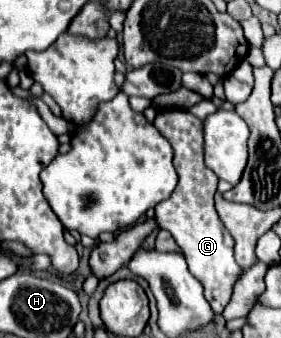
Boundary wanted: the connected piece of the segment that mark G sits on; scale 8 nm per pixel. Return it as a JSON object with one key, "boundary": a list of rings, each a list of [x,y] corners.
{"boundary":[[[167,110],[167,112],[159,112],[153,124],[163,136],[167,136],[167,140],[169,140],[169,144],[173,148],[173,164],[175,164],[175,170],[179,174],[179,184],[171,192],[171,196],[155,206],[155,218],[157,218],[161,228],[165,228],[165,230],[169,230],[173,234],[173,238],[177,240],[177,244],[183,250],[183,256],[185,256],[185,260],[189,264],[191,274],[203,284],[207,302],[211,304],[215,314],[221,314],[223,308],[229,304],[231,294],[233,294],[233,286],[239,280],[243,270],[241,270],[241,266],[235,264],[233,238],[223,228],[223,224],[221,224],[221,220],[219,220],[219,216],[215,212],[215,206],[213,206],[213,196],[217,192],[217,176],[203,164],[203,126],[201,126],[203,122],[197,116],[193,116],[191,112],[187,112],[187,110]]]}

